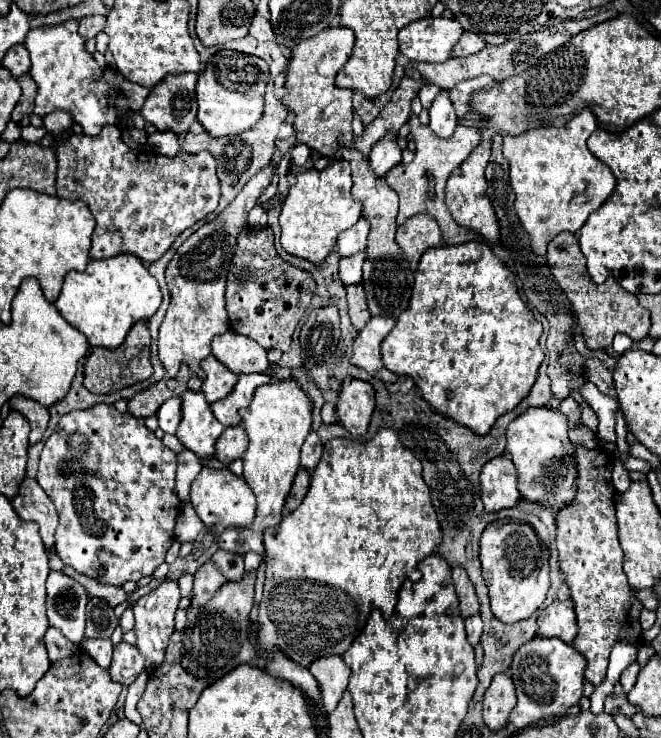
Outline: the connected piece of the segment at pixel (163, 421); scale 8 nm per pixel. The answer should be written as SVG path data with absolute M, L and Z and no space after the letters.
M173 396L173 398L165 400L157 410L157 420L159 420L159 428L163 432L175 434L177 424L181 420L181 398Z

